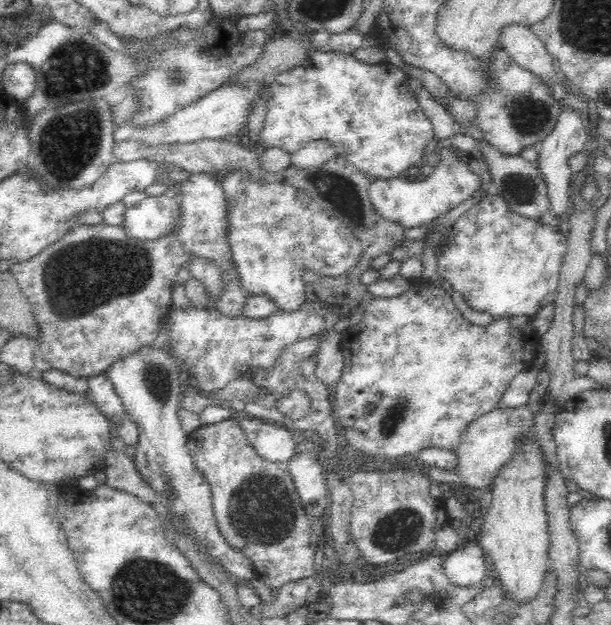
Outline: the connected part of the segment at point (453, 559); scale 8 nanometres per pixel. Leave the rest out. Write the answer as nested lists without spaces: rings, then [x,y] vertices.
[[[469,543],[442,556],[443,575],[457,587],[474,588],[486,575],[485,552],[477,543]]]

